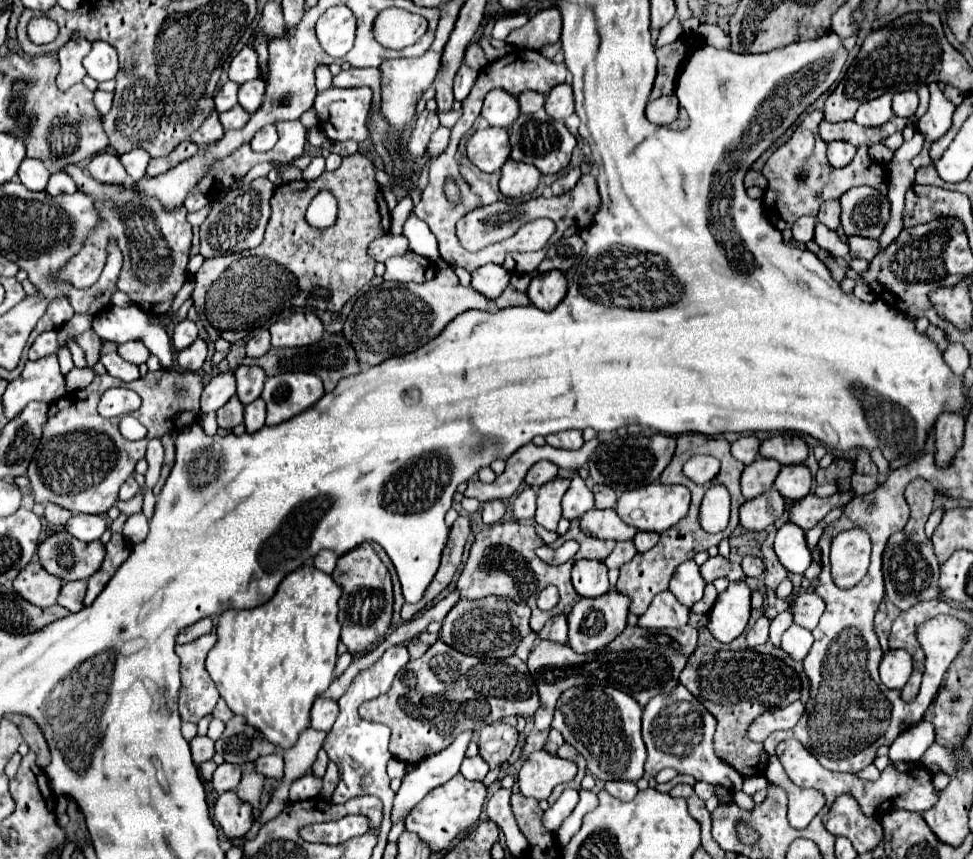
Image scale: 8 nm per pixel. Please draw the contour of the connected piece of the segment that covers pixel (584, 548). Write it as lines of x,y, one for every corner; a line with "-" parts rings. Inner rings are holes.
578,519
572,521
572,527
570,527
570,531
568,531
566,537
568,539
572,537
572,539
576,539
580,543
580,553
576,557
582,555
584,559
600,559
600,561
604,561
610,555
610,551
614,549
614,545
616,545
616,541
600,541
596,537
584,535
582,529
580,529

